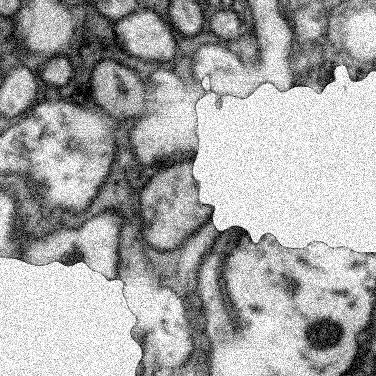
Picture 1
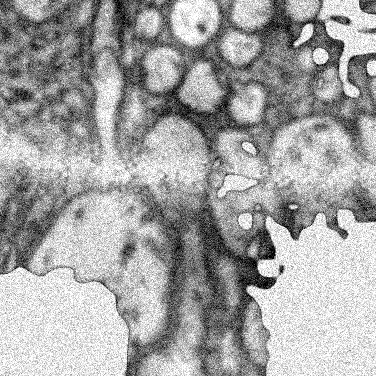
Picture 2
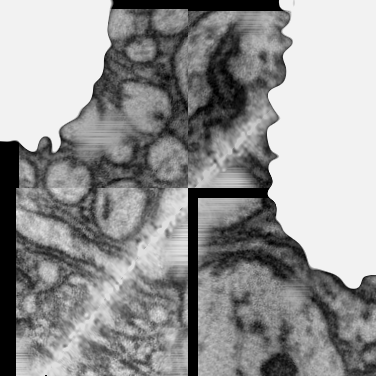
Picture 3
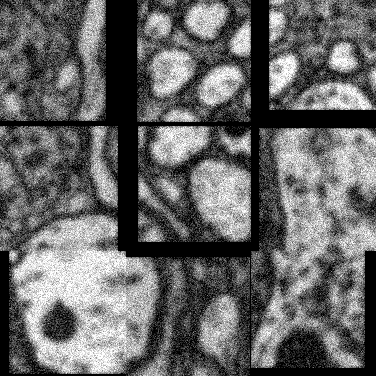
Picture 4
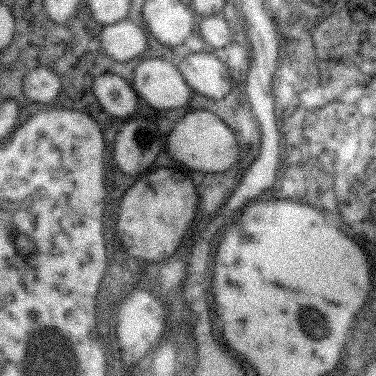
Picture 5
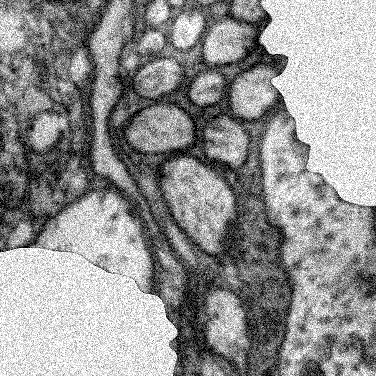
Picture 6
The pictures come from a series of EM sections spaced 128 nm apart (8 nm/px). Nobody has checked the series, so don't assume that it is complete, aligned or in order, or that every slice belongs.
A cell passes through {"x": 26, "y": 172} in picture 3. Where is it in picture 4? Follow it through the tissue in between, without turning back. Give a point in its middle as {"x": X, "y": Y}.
{"x": 160, "y": 24}

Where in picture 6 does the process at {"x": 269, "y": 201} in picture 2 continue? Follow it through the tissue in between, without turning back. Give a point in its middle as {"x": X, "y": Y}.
{"x": 199, "y": 200}

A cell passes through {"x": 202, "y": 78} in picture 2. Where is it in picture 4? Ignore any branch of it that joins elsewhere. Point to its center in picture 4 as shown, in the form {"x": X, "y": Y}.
{"x": 221, "y": 85}

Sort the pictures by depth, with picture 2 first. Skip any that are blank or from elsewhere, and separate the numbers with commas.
2, 5, 4, 6, 1, 3

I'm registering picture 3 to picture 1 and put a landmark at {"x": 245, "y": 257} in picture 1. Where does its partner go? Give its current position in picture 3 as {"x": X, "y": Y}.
{"x": 245, "y": 271}

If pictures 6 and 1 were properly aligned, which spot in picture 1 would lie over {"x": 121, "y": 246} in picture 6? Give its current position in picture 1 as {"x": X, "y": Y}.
{"x": 252, "y": 262}

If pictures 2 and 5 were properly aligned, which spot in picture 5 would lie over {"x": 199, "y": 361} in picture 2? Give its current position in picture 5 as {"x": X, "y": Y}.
{"x": 188, "y": 357}

